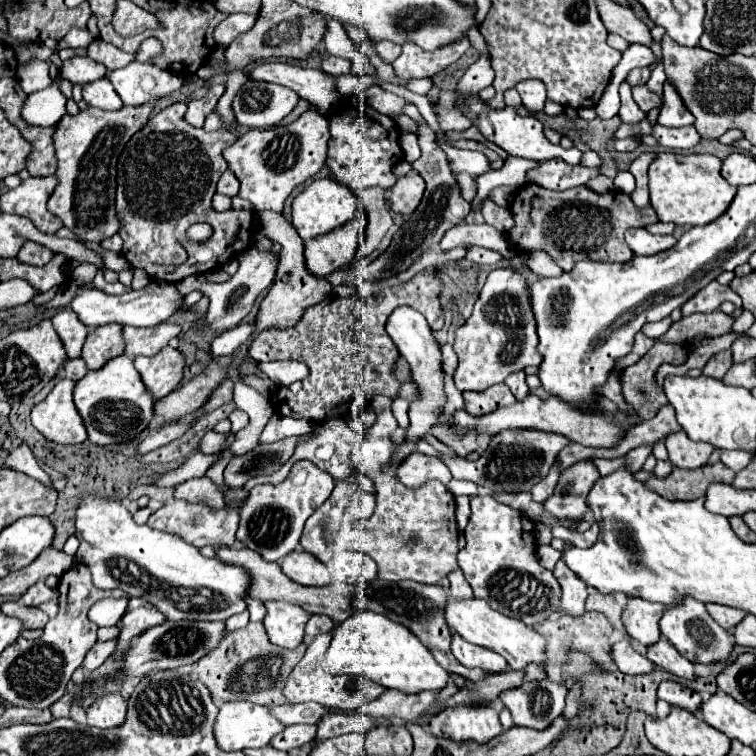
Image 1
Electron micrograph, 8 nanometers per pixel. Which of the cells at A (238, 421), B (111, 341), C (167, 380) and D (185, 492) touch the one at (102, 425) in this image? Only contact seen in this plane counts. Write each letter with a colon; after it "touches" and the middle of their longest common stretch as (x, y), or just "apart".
A: apart
B: touches (106, 363)
C: touches (142, 379)
D: apart

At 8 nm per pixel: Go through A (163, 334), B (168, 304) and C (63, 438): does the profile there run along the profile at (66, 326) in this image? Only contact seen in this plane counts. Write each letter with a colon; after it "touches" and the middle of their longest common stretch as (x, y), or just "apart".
A: apart
B: touches (78, 319)
C: apart

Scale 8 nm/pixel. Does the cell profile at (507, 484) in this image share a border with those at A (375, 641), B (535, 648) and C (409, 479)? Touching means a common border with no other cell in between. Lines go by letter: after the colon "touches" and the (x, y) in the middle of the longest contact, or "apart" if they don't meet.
A: apart
B: apart
C: touches (445, 465)

